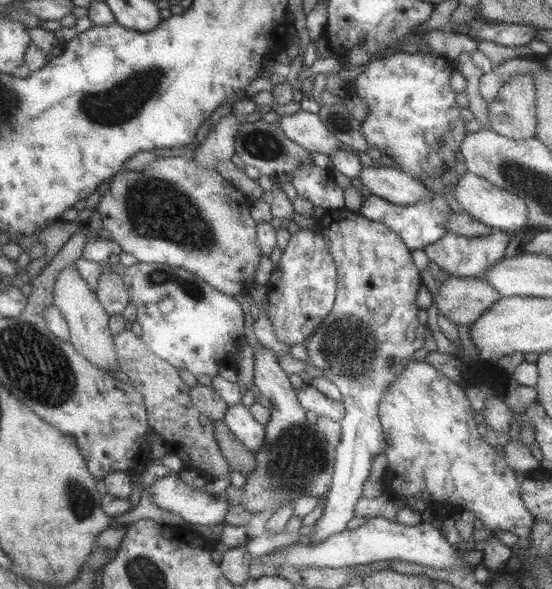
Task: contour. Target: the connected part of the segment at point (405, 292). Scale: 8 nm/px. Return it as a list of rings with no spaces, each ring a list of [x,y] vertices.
[[[347,208],[326,210],[325,214],[322,216],[321,220],[316,220],[317,223],[321,223],[321,234],[325,239],[325,244],[329,254],[332,256],[333,262],[336,266],[336,291],[333,306],[331,310],[327,313],[327,316],[318,324],[316,329],[310,332],[310,335],[303,342],[305,347],[305,352],[307,353],[306,362],[309,365],[320,367],[323,371],[323,377],[325,377],[329,382],[332,382],[341,393],[341,401],[344,404],[344,417],[340,421],[341,426],[341,436],[339,443],[334,448],[334,468],[332,470],[332,478],[330,490],[326,493],[327,498],[325,498],[324,507],[320,517],[316,520],[314,524],[313,536],[311,535],[310,542],[312,544],[319,544],[324,540],[327,540],[331,535],[337,534],[345,529],[347,522],[351,520],[354,516],[354,506],[357,500],[362,496],[361,492],[363,490],[363,482],[367,479],[373,458],[377,454],[384,454],[385,452],[385,435],[383,435],[383,430],[380,426],[379,416],[377,414],[378,404],[381,400],[385,391],[389,388],[389,385],[402,373],[402,369],[405,365],[413,359],[413,352],[418,348],[423,348],[425,344],[425,330],[427,324],[421,324],[417,319],[417,301],[416,294],[418,287],[422,284],[420,279],[420,271],[415,267],[413,261],[411,260],[411,251],[403,244],[400,236],[397,236],[390,228],[385,227],[385,224],[375,222],[373,220],[368,220],[363,216],[360,216],[358,212],[347,210]]]

